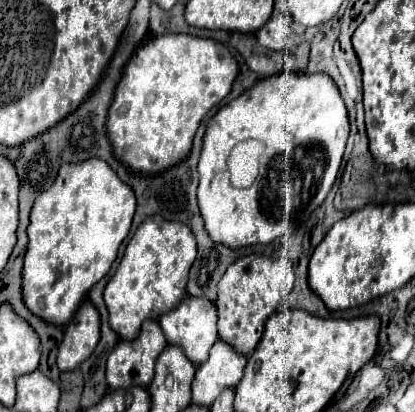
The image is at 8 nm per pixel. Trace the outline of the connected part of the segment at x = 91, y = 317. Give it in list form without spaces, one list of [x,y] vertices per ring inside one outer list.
[[[85,301],[65,329],[57,355],[57,365],[61,371],[73,371],[95,351],[99,341],[99,325],[101,321],[97,309],[91,301]]]

